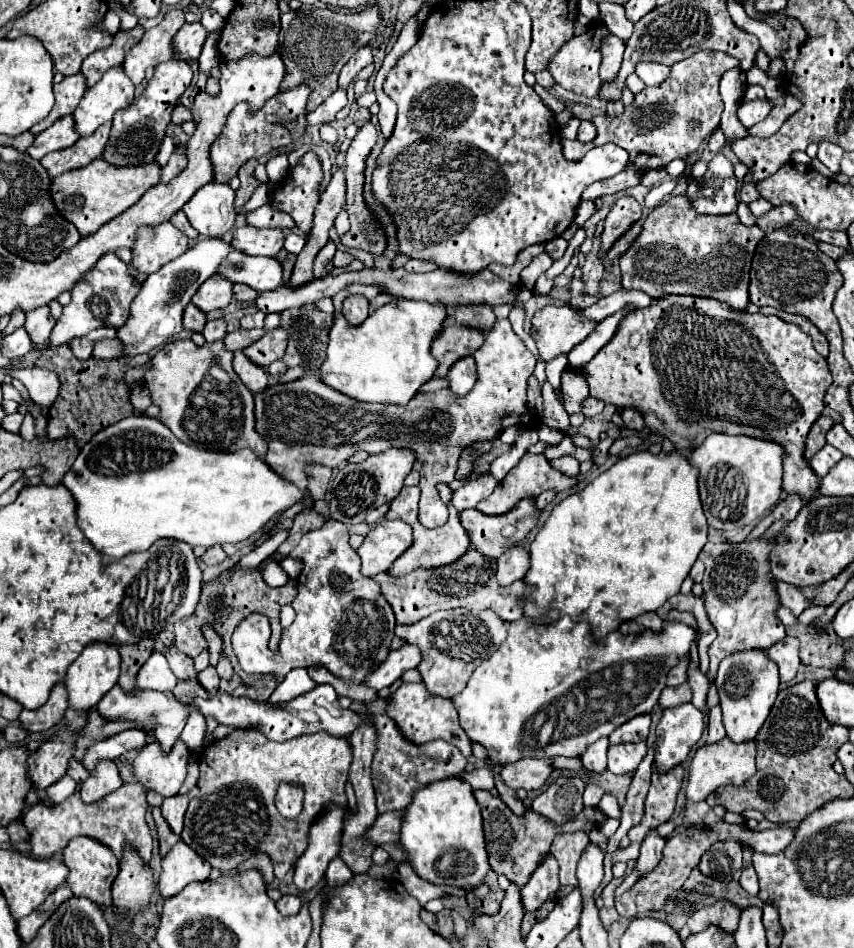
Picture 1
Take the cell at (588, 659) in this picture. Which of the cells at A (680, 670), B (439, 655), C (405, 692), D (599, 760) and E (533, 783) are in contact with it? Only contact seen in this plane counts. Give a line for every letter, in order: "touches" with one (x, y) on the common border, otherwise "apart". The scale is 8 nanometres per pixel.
A: touches (673, 667)
B: touches (481, 663)
C: touches (459, 723)
D: touches (593, 743)
E: touches (527, 757)

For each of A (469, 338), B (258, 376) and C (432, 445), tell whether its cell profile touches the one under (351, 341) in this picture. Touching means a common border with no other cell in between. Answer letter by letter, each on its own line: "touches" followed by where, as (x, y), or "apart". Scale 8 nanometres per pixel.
A: touches (431, 351)
B: apart
C: touches (364, 401)

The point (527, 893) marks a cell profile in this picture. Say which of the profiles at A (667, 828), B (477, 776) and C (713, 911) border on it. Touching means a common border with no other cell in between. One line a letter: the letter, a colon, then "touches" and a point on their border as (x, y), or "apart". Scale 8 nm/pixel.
A: apart
B: apart
C: apart

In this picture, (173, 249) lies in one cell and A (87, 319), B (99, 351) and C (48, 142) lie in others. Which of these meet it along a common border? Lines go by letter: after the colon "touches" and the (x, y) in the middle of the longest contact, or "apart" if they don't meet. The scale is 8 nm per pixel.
A: touches (129, 269)
B: apart
C: apart

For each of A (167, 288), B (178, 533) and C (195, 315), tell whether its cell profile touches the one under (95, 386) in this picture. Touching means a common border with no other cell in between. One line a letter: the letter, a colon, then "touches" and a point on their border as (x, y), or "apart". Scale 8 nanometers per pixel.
A: touches (134, 356)
B: touches (106, 427)
C: apart

